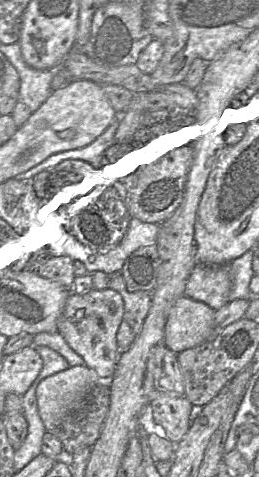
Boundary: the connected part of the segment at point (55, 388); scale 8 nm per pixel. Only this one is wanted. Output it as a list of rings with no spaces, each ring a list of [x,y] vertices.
[[[86,365],[73,366],[43,379],[36,388],[39,416],[48,432],[56,431],[68,418],[79,412],[87,402],[90,391],[101,382],[96,371]]]

